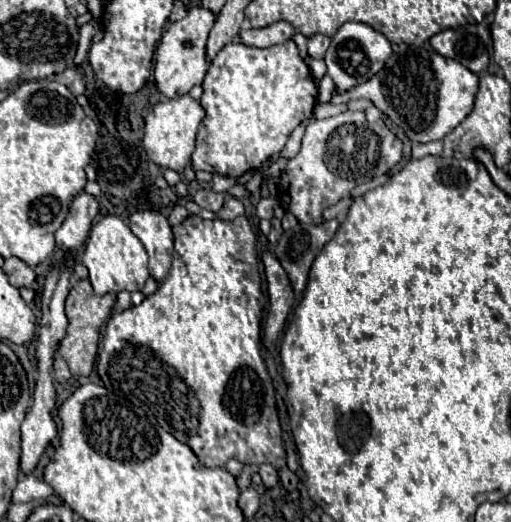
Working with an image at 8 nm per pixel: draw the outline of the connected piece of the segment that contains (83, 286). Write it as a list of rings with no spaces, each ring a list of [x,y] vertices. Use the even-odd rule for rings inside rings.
[[[87,279],[77,281],[71,287],[69,297],[65,301],[65,315],[69,319],[69,325],[67,325],[65,337],[59,343],[59,353],[67,361],[73,375],[85,375],[87,377],[93,371],[93,363],[97,357],[97,343],[99,343],[99,327],[103,325],[107,315],[111,315],[115,299],[117,299],[115,293],[107,293],[103,297],[97,297]]]

